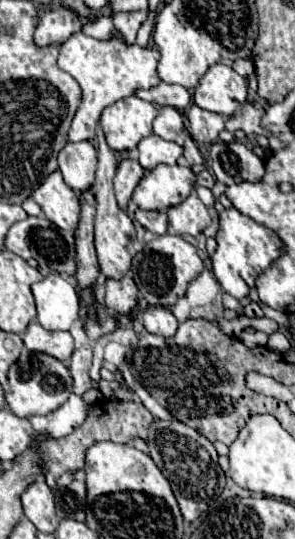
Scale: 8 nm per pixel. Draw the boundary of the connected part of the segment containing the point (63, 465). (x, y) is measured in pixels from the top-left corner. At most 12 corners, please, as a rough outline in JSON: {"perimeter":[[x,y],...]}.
{"perimeter":[[139,401],[93,405],[67,437],[41,443],[47,485],[83,469],[97,441],[145,439]]}

